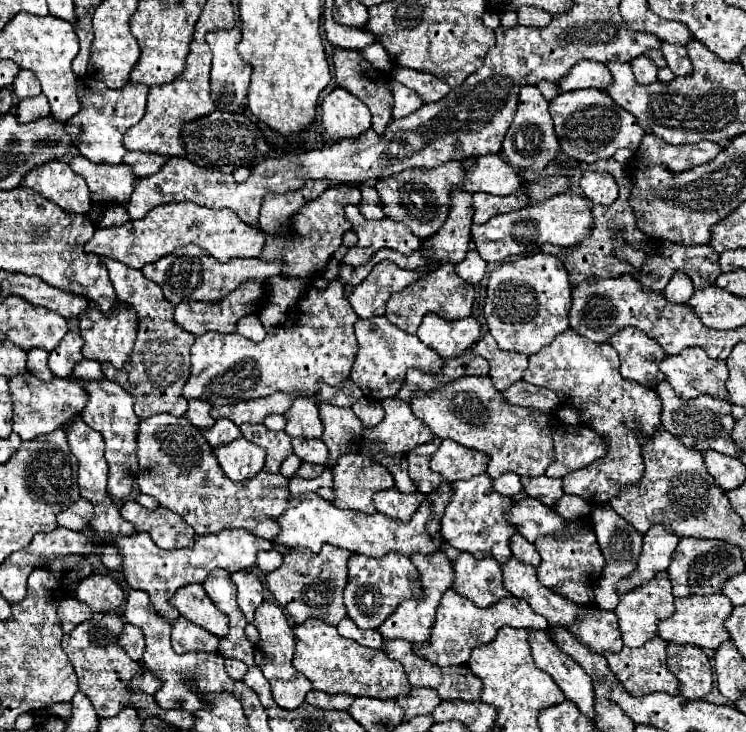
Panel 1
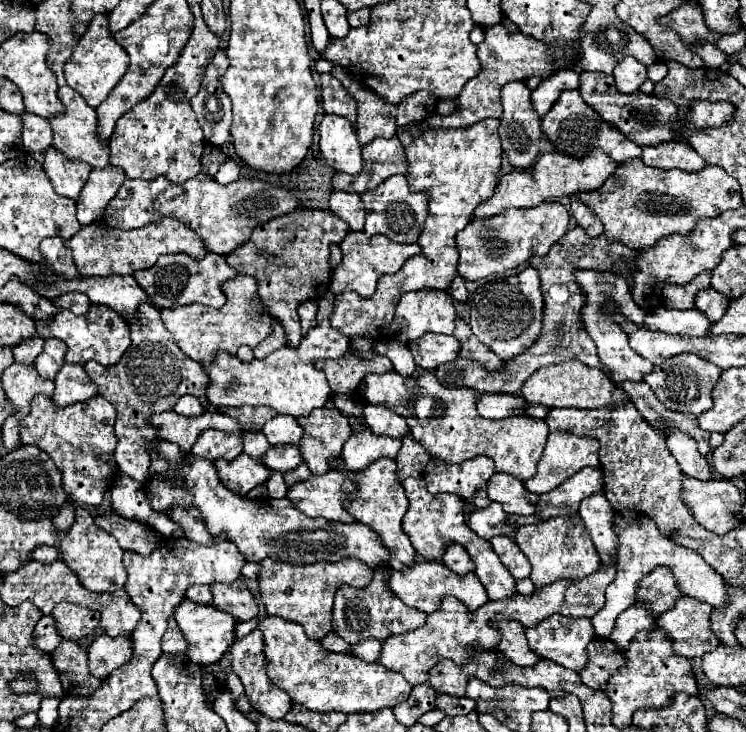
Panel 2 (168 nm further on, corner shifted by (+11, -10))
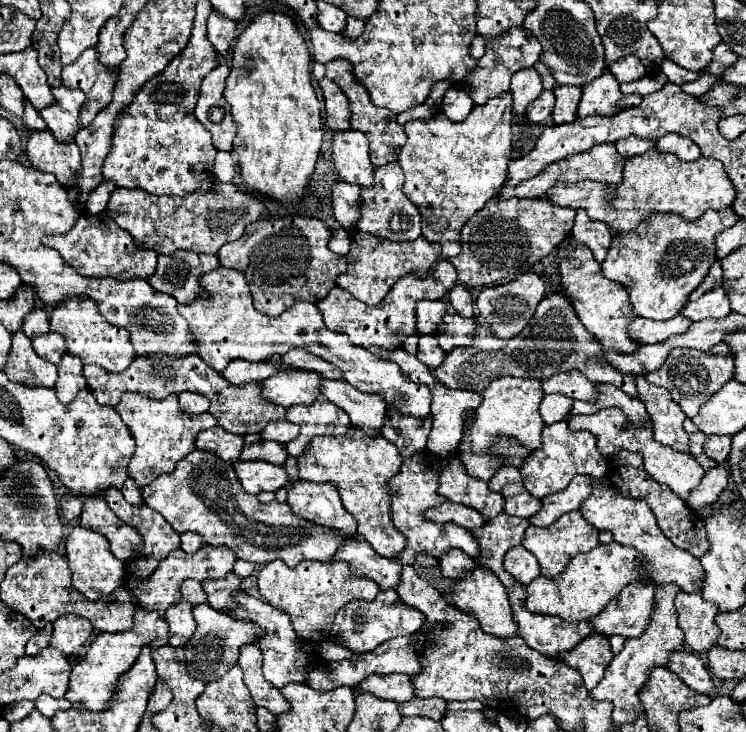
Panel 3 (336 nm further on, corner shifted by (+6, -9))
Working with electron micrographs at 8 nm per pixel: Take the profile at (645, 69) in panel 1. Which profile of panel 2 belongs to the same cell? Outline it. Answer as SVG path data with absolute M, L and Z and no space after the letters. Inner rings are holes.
M624 58L612 72L616 80L616 88L624 94L636 92L640 84L646 80L646 68L636 58Z

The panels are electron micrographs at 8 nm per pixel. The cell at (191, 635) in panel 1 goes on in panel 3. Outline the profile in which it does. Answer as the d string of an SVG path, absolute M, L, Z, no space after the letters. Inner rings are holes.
M187 601L169 607L165 613L165 621L169 623L169 645L173 647L183 647L195 633L193 605Z

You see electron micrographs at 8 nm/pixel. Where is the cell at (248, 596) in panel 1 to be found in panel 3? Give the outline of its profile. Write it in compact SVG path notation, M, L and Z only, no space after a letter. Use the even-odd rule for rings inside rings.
M229 573L223 579L203 581L203 589L209 595L209 605L213 609L229 609L235 603L235 593L241 589L241 579L235 573Z

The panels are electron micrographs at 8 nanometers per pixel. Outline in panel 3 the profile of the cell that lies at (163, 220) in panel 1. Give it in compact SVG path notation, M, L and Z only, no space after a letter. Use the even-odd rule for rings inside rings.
M81 215L75 227L63 235L49 235L41 239L43 245L53 247L61 253L65 263L69 263L83 277L117 277L117 279L147 279L157 267L157 253L145 247L137 247L127 231L117 227L113 219L105 215Z

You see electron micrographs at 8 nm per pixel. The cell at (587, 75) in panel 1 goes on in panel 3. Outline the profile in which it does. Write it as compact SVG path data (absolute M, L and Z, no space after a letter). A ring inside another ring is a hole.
M551 89L551 91L543 91L543 95L537 97L537 99L527 107L527 119L529 119L531 123L543 123L543 121L551 115L553 105L555 105L553 89Z

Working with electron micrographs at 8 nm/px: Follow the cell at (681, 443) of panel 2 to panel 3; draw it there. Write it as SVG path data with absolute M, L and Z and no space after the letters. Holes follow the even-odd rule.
M637 377L637 393L651 415L653 437L663 445L673 447L673 451L689 453L689 435L683 431L685 413L671 399L669 391L647 383L645 377Z

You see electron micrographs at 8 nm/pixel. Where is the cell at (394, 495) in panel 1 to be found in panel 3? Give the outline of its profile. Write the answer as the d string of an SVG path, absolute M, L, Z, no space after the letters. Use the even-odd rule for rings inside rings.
M349 429L347 435L341 437L317 435L299 457L299 477L315 483L331 481L339 489L343 507L357 519L357 535L371 543L379 555L397 559L397 555L407 547L407 539L393 525L391 489L387 481L397 475L401 461L397 447L385 437L369 437L361 431Z

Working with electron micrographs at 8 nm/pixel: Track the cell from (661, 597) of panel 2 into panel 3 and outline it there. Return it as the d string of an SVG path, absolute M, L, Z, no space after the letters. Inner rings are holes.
M631 583L627 585L617 599L605 607L593 621L593 629L601 635L623 635L623 637L639 637L647 623L651 621L651 613L655 607L655 585L653 583Z

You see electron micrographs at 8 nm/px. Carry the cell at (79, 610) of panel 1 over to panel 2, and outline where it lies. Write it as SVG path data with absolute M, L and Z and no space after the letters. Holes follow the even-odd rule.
M42 616L42 618L38 620L38 624L36 624L32 644L34 644L38 650L42 650L42 652L52 654L52 652L58 648L60 642L62 642L62 640L60 640L60 634L58 634L56 628L54 628L52 616Z

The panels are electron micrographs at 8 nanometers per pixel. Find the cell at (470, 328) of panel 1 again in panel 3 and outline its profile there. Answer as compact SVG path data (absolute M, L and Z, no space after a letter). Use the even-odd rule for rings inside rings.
M421 335L419 337L417 359L421 359L421 363L425 363L429 369L437 369L443 363L445 351L439 347L435 335Z

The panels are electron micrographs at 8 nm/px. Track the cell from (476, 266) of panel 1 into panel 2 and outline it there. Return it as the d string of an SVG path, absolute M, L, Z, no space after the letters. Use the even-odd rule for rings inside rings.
M456 276L456 278L454 278L454 282L450 284L448 294L450 294L454 300L458 300L458 302L466 302L468 292L466 292L466 288L464 288L464 282L462 282L458 276Z

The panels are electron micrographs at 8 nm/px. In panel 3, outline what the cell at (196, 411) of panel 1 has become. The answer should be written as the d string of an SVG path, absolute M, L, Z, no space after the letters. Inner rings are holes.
M191 391L181 393L179 405L185 413L205 413L205 411L209 411L209 399L205 399L201 393L191 393Z

